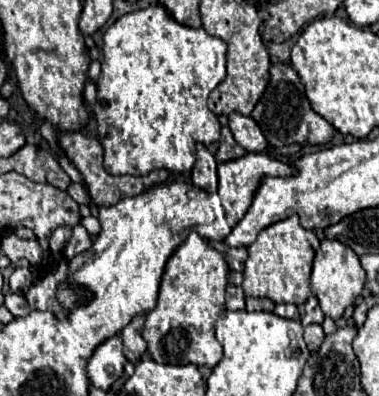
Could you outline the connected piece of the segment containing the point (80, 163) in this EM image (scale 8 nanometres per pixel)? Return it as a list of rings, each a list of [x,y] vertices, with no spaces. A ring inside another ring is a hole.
[[[61,132],[59,134],[59,146],[61,150],[67,154],[67,158],[75,164],[75,168],[81,172],[83,176],[83,182],[91,194],[91,200],[97,204],[97,206],[113,206],[117,204],[121,198],[125,196],[135,196],[135,194],[141,194],[143,190],[147,190],[149,186],[153,184],[161,184],[161,182],[167,182],[167,178],[171,178],[171,172],[169,170],[153,170],[145,176],[111,176],[105,172],[103,168],[103,146],[99,142],[99,138],[95,136],[89,136],[89,134],[81,134],[81,132]]]

